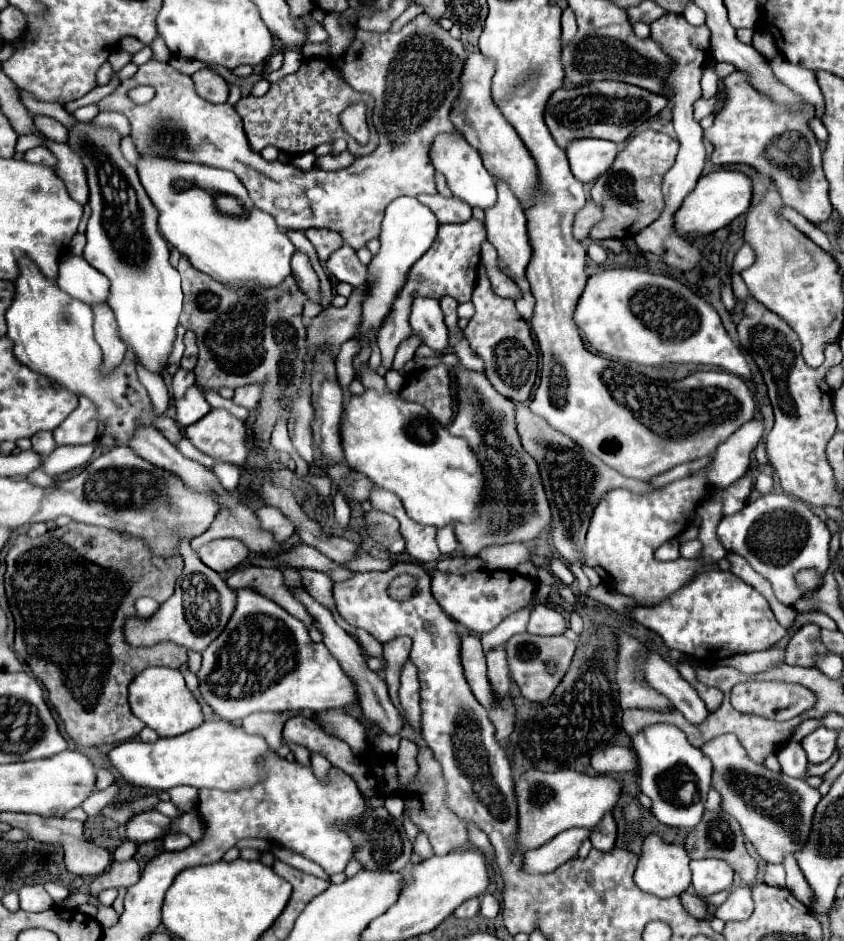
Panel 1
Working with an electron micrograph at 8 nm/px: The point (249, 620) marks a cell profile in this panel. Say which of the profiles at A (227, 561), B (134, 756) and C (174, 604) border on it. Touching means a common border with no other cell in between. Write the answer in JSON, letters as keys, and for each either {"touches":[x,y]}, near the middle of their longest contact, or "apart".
{"A":"apart","B":{"touches":[226,720]},"C":{"touches":[227,622]}}

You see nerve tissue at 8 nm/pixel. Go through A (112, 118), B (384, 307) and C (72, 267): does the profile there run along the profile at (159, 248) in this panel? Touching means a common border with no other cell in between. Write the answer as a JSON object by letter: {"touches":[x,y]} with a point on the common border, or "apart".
{"A":{"touches":[106,128]},"B":"apart","C":{"touches":[101,273]}}

